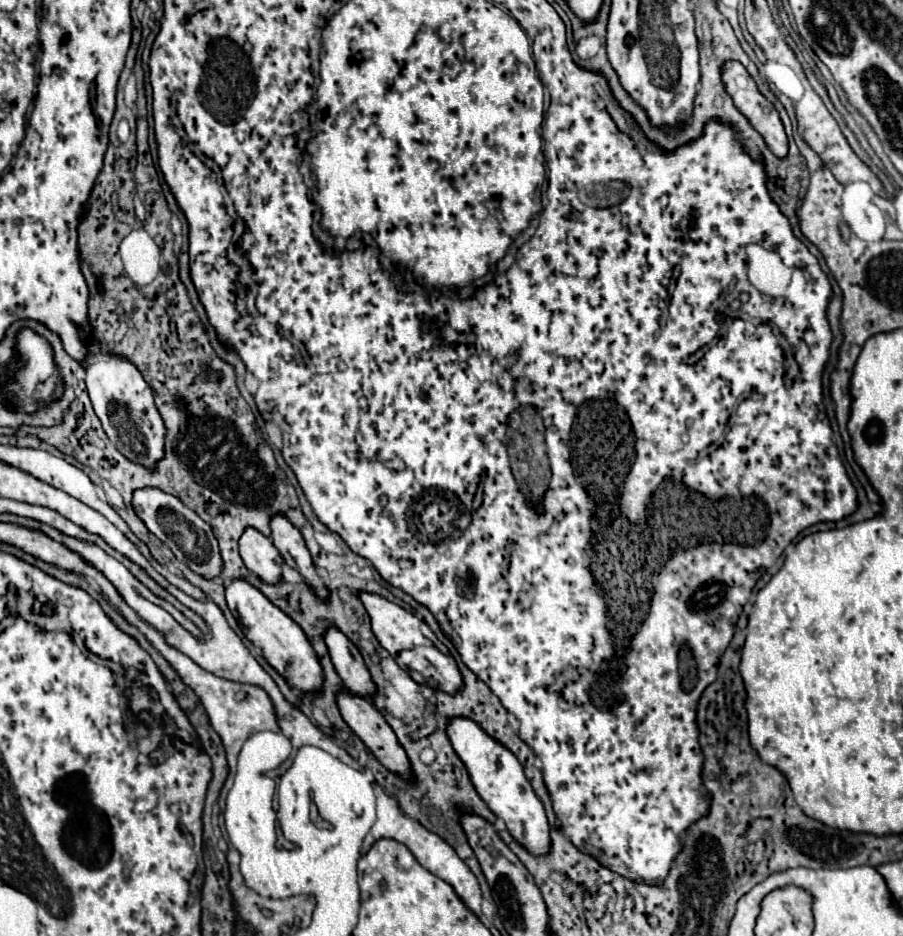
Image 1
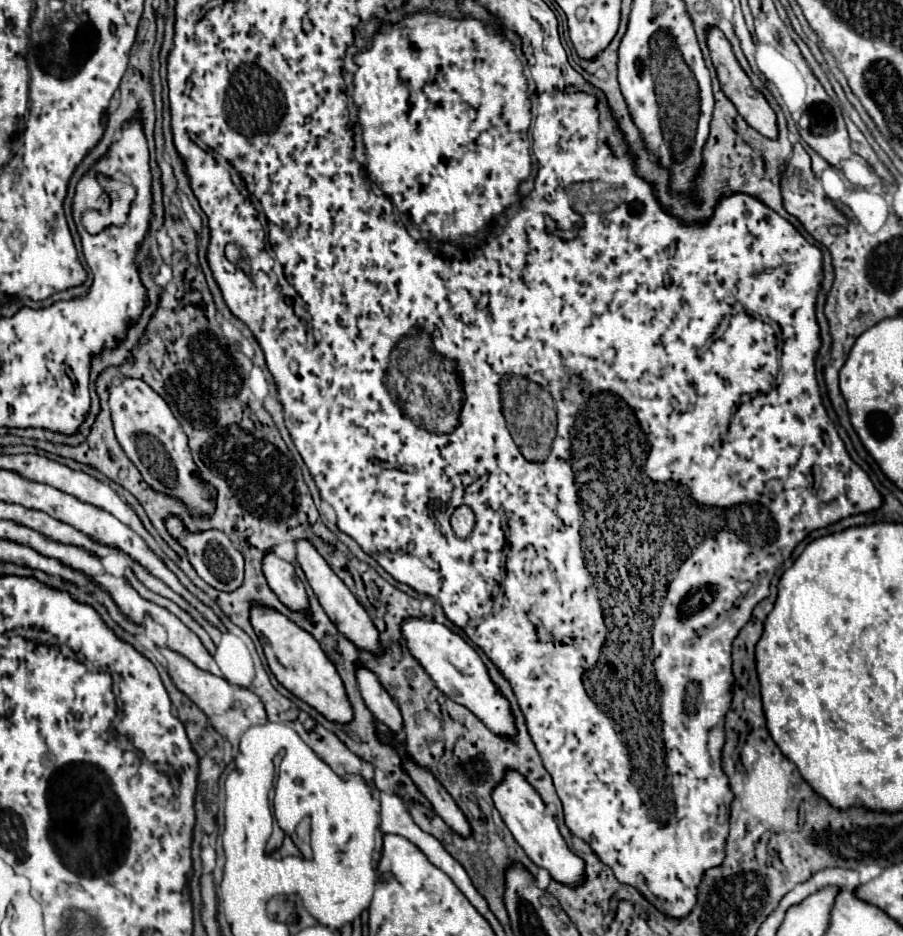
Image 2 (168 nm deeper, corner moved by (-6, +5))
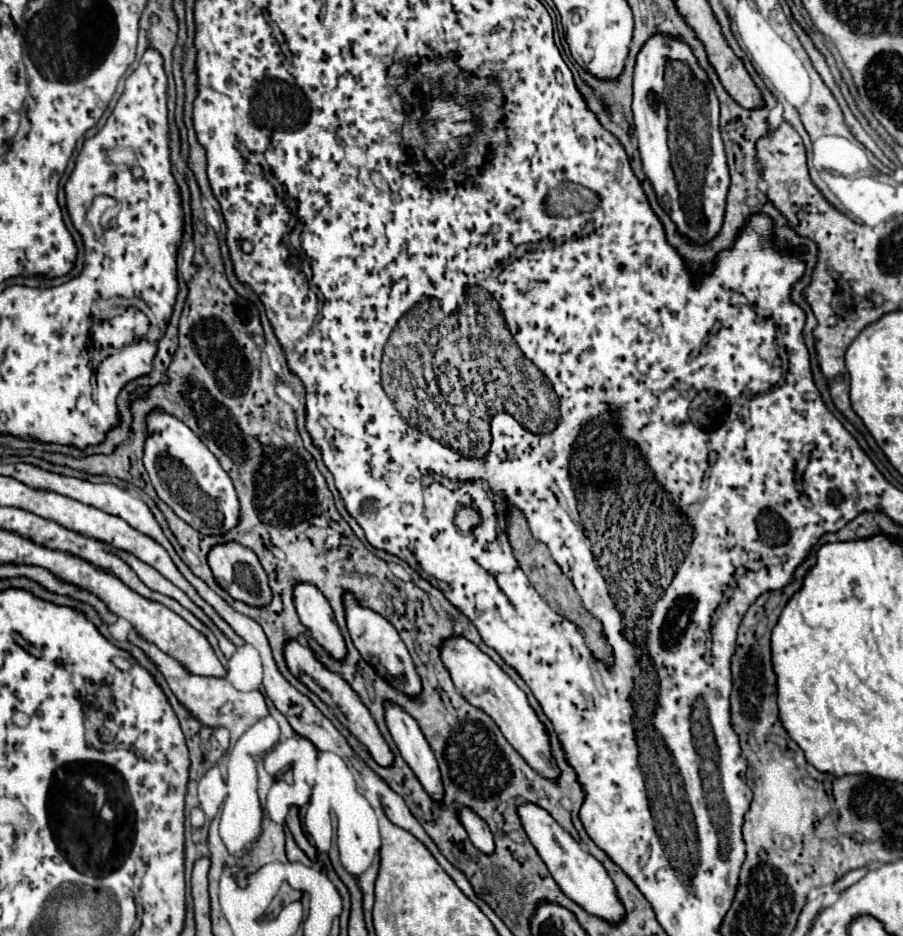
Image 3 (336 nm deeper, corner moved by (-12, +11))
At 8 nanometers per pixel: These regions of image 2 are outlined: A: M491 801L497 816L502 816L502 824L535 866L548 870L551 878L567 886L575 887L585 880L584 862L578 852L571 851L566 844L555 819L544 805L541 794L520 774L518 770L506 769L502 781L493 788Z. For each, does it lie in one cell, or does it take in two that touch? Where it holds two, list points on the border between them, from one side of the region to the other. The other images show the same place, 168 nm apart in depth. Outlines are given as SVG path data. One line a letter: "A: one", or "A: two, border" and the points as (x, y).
A: one

